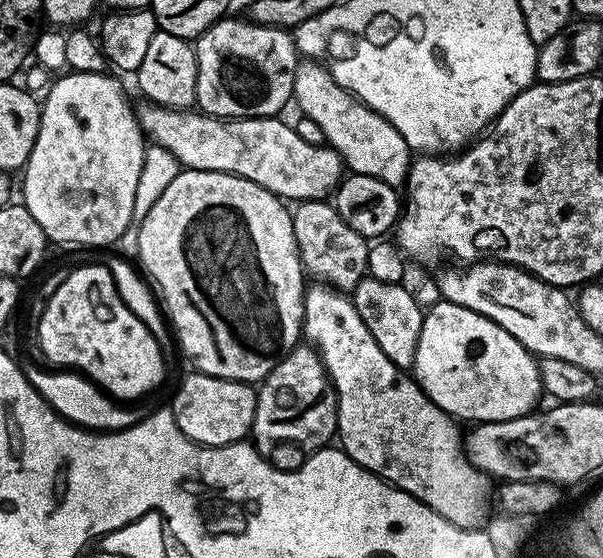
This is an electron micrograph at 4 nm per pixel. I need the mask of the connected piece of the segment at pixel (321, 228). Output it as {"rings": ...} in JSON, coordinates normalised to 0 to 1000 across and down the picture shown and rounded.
{"rings":[[[511,357],[486,373],[491,439],[509,495],[526,496],[569,525],[584,525],[597,504],[609,498],[610,446],[614,435],[554,373],[552,362],[537,357]]]}

